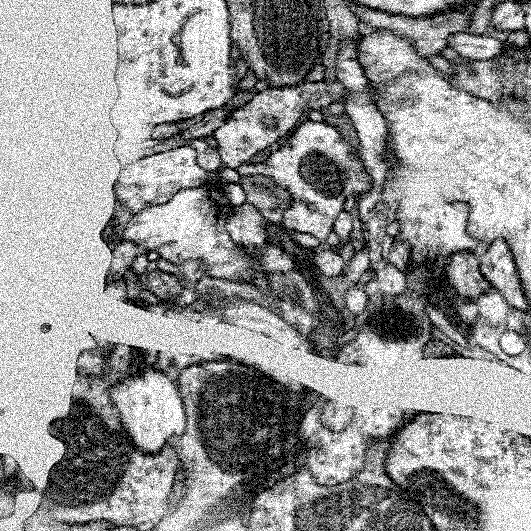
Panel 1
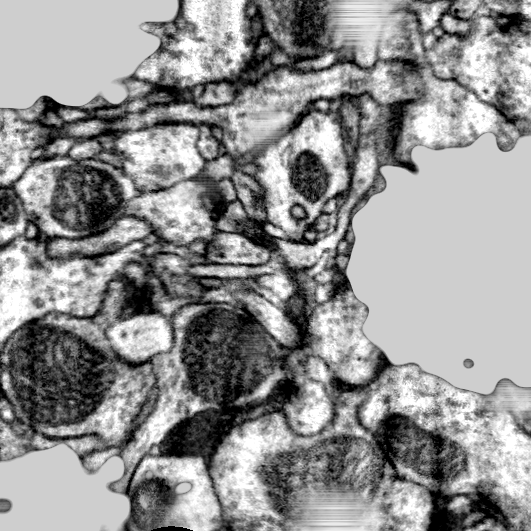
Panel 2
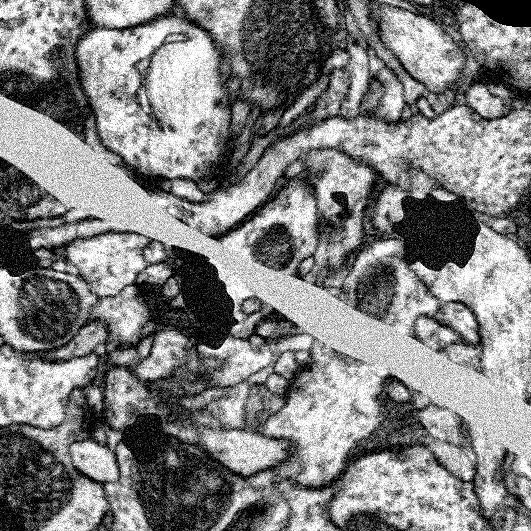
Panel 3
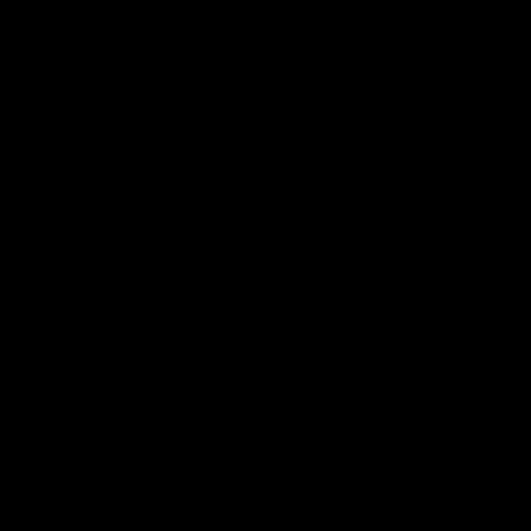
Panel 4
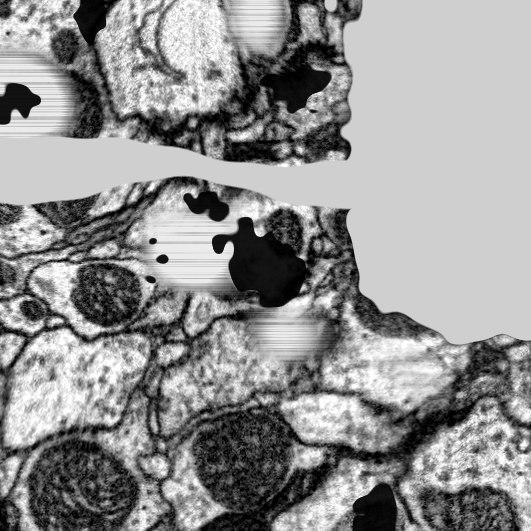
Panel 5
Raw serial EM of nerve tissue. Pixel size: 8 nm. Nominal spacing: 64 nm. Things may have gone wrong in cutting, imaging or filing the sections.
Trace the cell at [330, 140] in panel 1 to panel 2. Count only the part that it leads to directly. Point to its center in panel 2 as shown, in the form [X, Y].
[308, 168]

